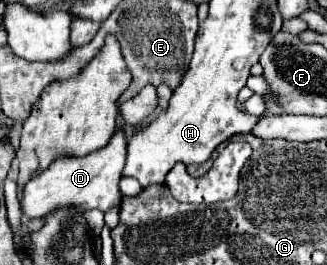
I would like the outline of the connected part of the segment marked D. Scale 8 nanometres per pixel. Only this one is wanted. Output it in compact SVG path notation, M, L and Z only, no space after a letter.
M117 129L111 137L109 145L89 153L85 157L57 157L41 175L31 177L23 187L21 195L21 213L29 219L43 219L45 215L67 209L101 209L107 211L119 201L119 179L125 167L125 153L127 153L127 135L123 129Z

